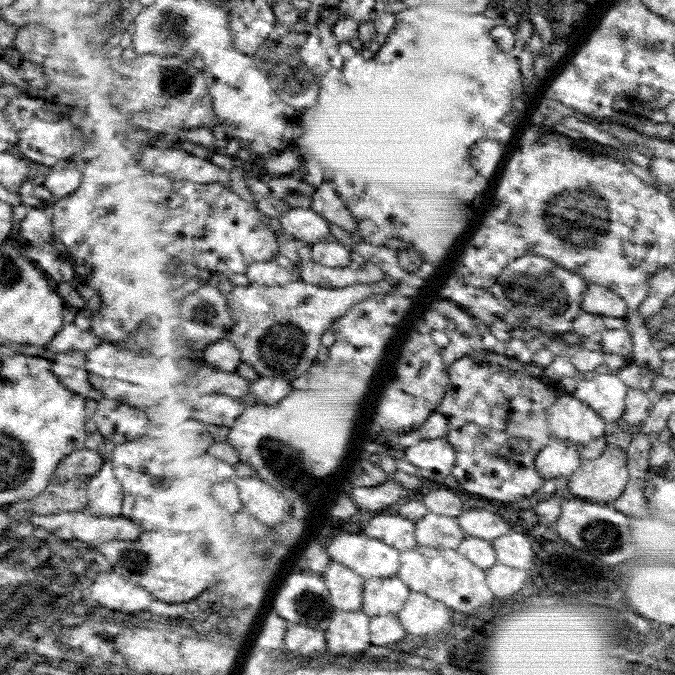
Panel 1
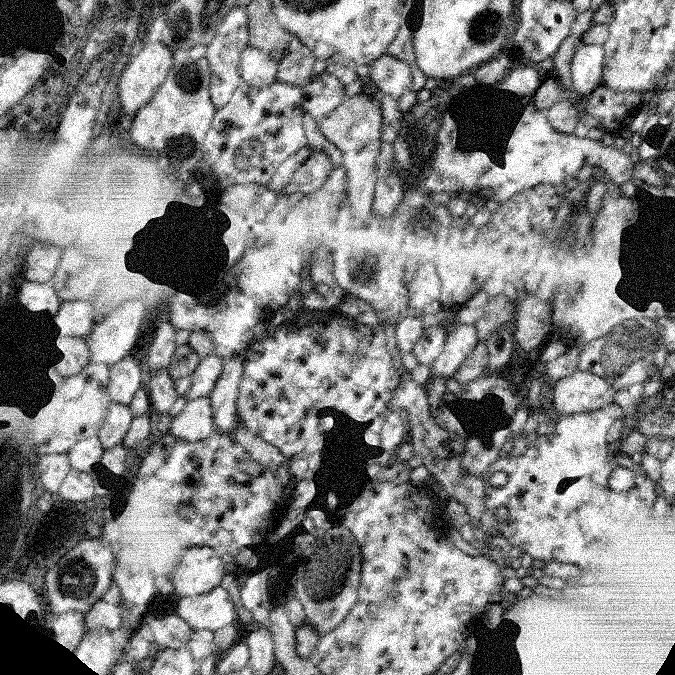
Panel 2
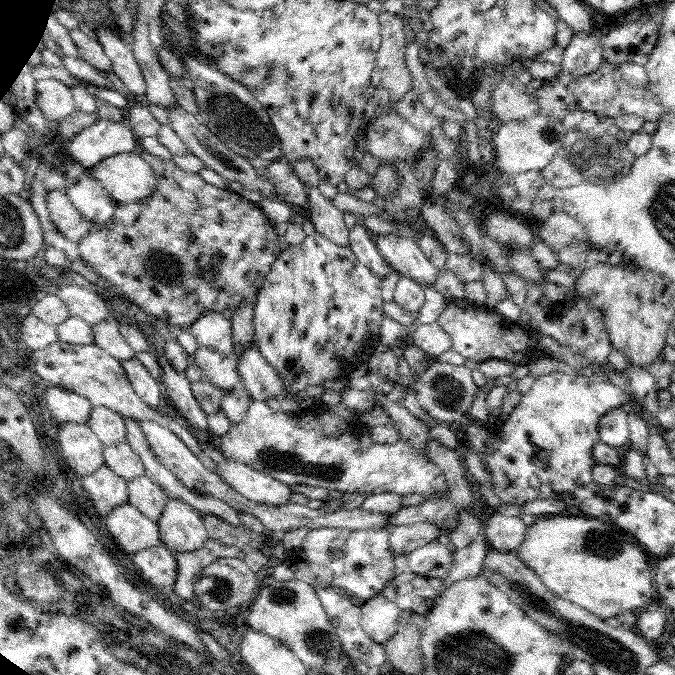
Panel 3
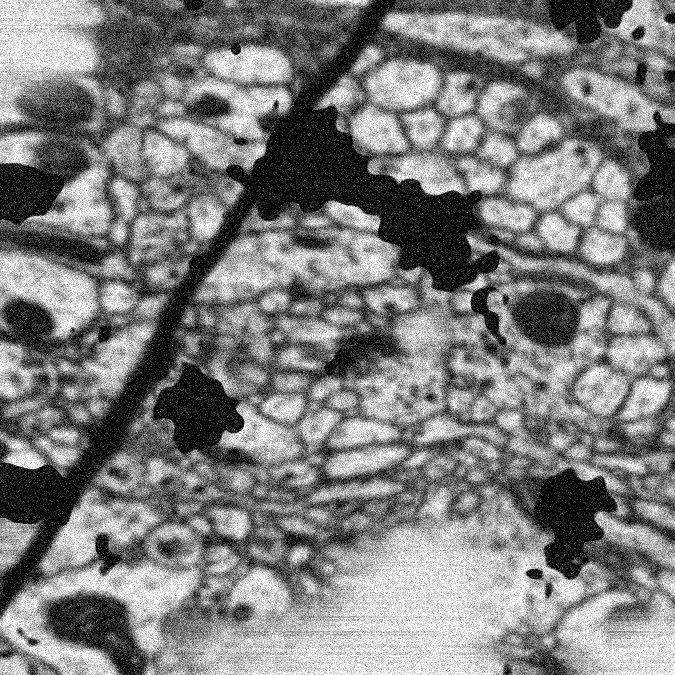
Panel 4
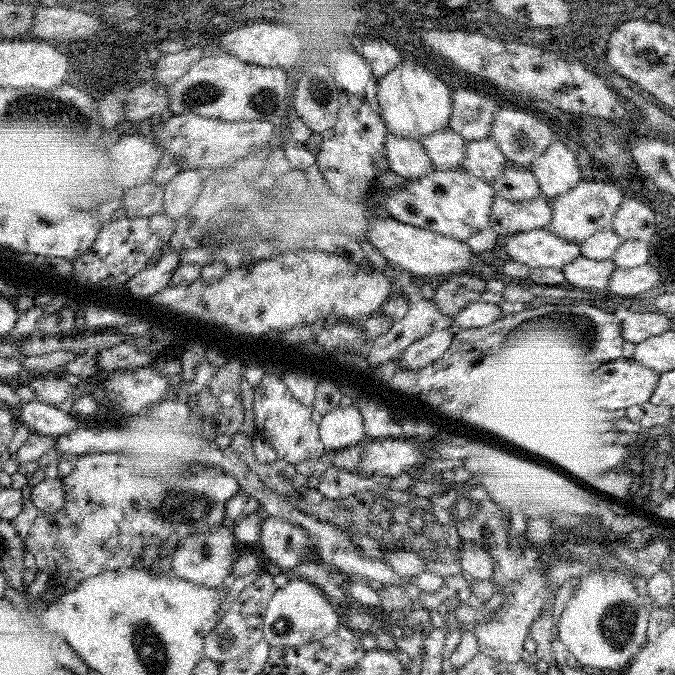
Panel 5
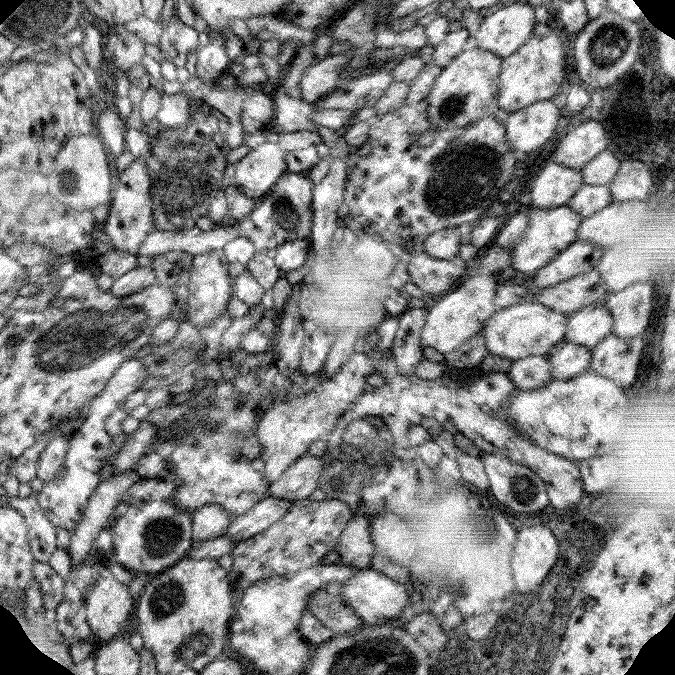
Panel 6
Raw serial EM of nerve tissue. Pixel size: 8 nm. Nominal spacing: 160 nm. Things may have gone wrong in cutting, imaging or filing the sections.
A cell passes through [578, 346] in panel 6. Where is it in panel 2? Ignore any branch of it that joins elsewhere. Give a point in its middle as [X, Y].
[77, 279]

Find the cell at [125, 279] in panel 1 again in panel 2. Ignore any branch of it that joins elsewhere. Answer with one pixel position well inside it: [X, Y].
[522, 151]

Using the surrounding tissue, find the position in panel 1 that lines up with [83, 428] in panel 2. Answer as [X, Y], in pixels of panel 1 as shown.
[467, 553]

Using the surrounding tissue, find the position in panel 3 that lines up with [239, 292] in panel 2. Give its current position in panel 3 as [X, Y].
[282, 455]

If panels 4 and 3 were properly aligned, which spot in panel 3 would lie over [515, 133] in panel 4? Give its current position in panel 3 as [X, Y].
[82, 404]

